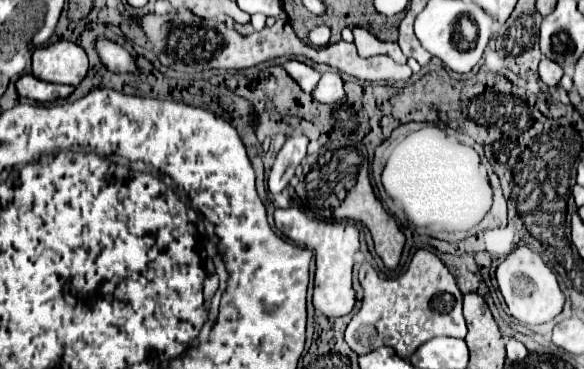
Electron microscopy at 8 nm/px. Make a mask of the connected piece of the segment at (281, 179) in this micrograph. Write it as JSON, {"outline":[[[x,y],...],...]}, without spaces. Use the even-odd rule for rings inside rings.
{"outline":[[[294,135],[284,143],[268,177],[270,193],[280,193],[290,183],[296,167],[306,157],[306,147],[308,147],[308,137],[304,135]]]}

